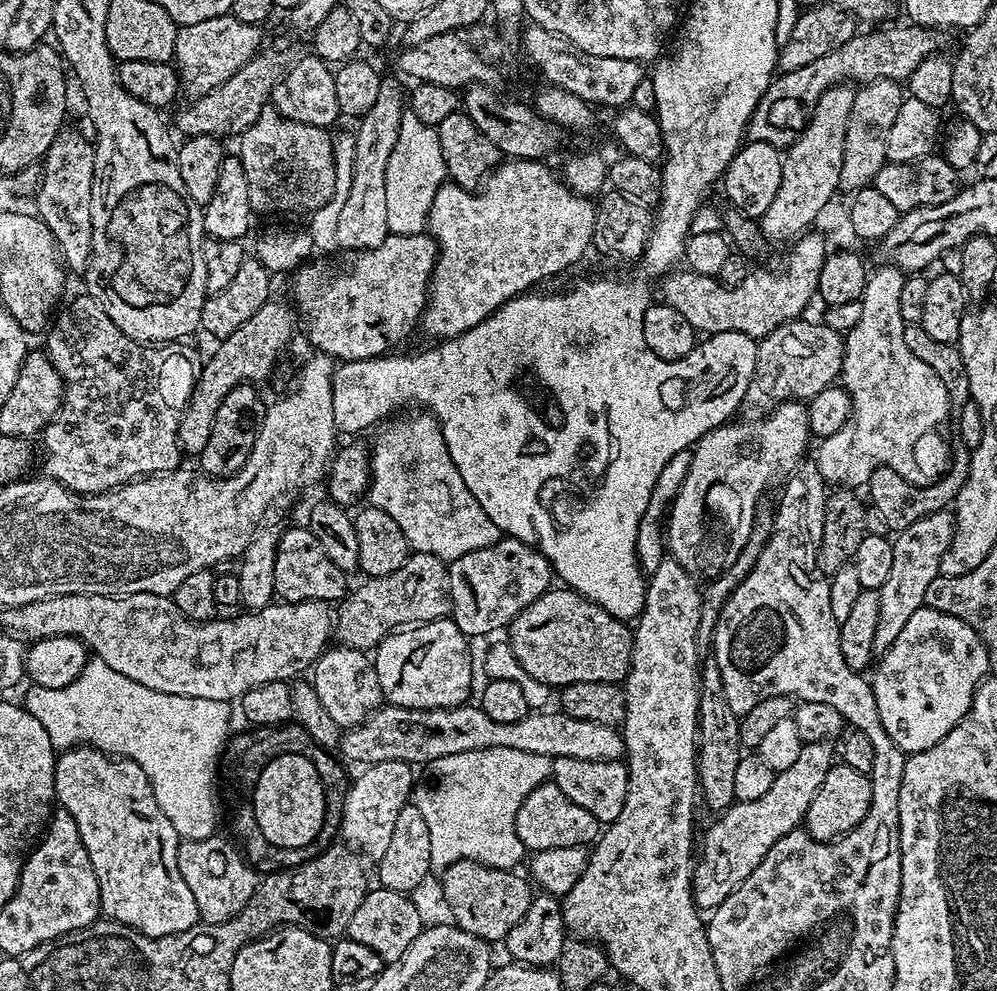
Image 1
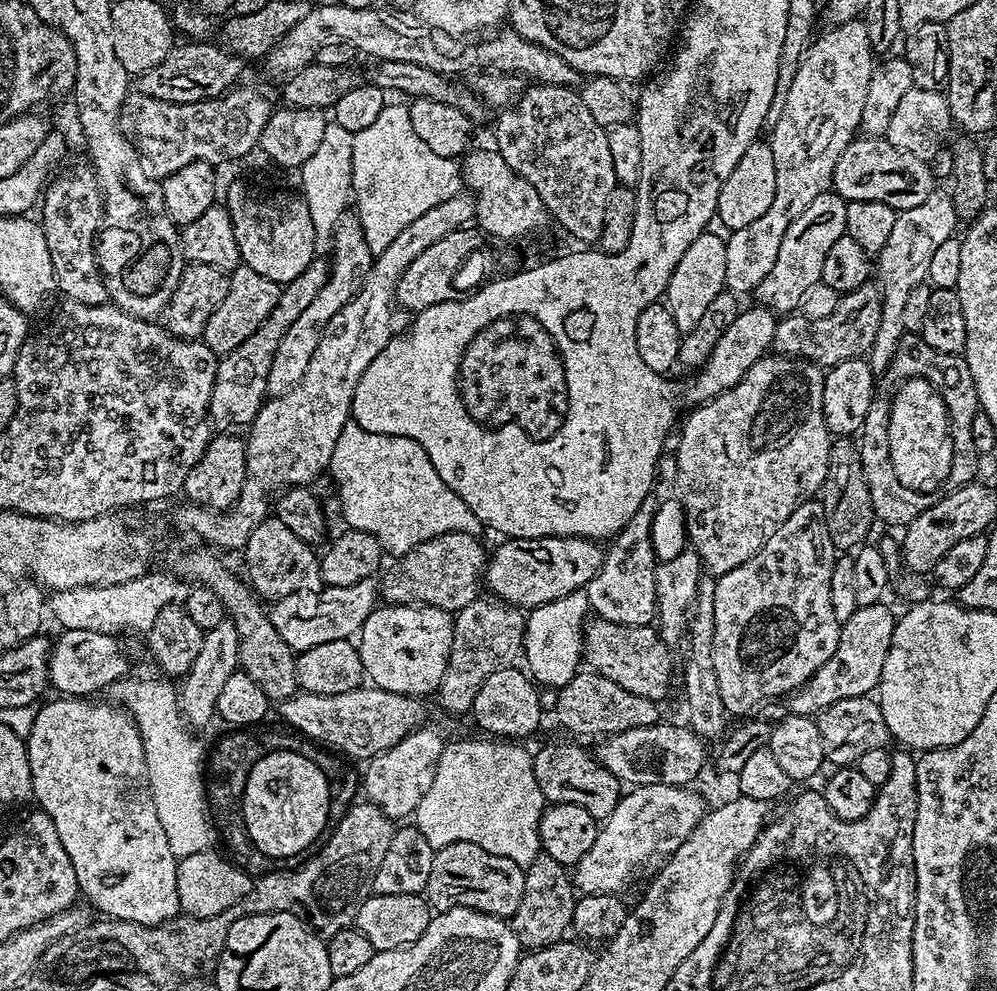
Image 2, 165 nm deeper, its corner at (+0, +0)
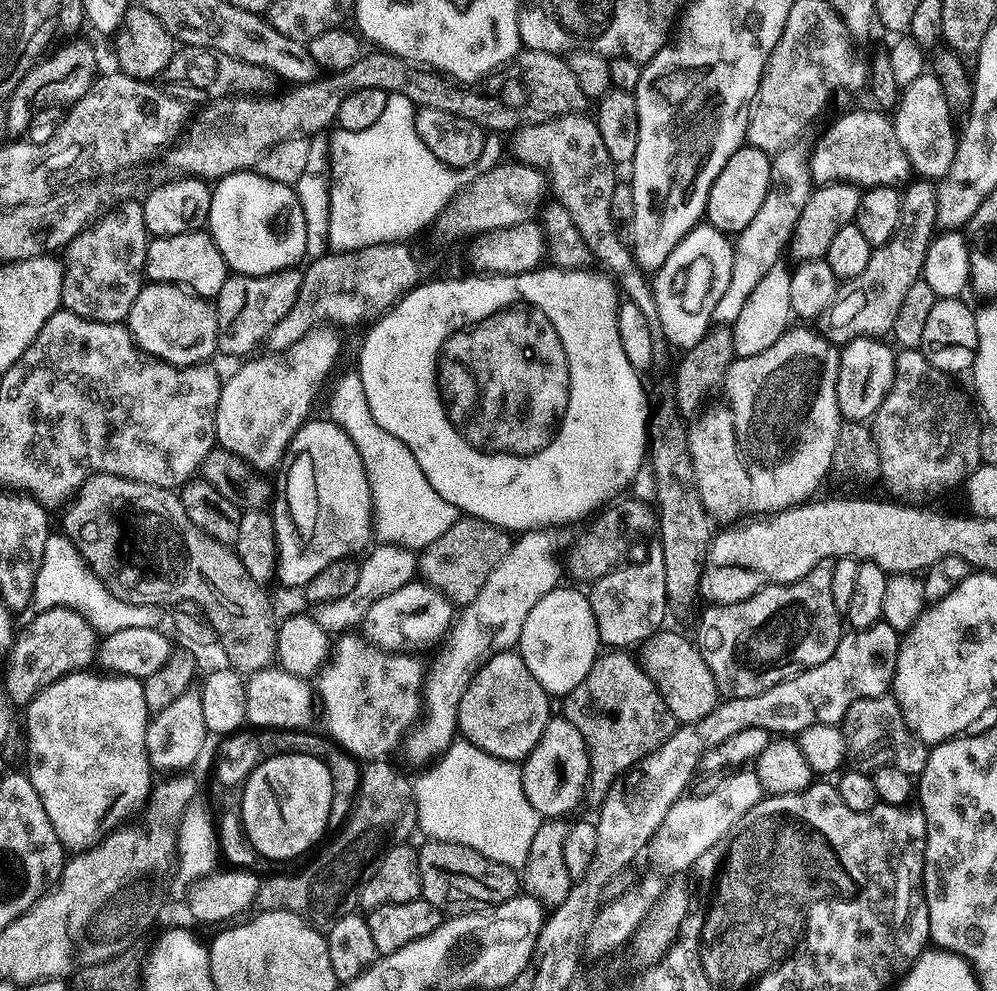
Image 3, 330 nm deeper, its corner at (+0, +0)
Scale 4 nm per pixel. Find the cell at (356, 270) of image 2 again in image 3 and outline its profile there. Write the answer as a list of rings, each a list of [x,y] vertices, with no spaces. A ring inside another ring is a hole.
[[[317,326],[302,334],[289,348],[269,351],[269,356],[245,359],[241,363],[245,364],[221,383],[216,444],[240,455],[255,469],[268,470],[279,460],[281,463],[288,443],[309,419],[308,411],[340,356],[340,336],[335,331],[339,332],[332,326]]]

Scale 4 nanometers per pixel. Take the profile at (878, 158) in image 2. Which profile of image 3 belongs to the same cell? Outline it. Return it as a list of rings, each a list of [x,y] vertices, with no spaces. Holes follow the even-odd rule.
[[[873,111],[848,112],[827,130],[810,154],[813,185],[855,184],[857,188],[867,190],[896,188],[909,183],[913,175],[912,164],[902,150],[902,142],[898,142],[895,123],[883,111]]]

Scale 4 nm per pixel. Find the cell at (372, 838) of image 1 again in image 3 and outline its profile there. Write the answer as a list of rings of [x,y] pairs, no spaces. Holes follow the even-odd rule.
[[[544,530],[519,533],[509,543],[508,552],[502,558],[502,562],[498,562],[498,566],[494,566],[494,570],[490,570],[490,578],[486,578],[482,590],[478,590],[478,598],[474,598],[469,604],[463,605],[459,609],[458,615],[439,649],[441,652],[437,654],[432,668],[430,664],[427,669],[422,689],[422,719],[407,733],[402,744],[404,756],[410,763],[427,765],[429,762],[435,761],[440,753],[446,751],[453,740],[457,739],[458,706],[462,702],[462,694],[466,694],[466,686],[470,686],[474,674],[478,674],[478,670],[492,655],[497,652],[507,652],[519,645],[522,626],[526,626],[526,617],[529,616],[530,610],[534,610],[534,606],[538,606],[538,602],[542,602],[542,598],[546,598],[546,594],[550,594],[550,590],[554,590],[561,583],[562,566],[561,563],[559,566],[555,558],[551,556],[556,544],[547,536],[548,534]]]

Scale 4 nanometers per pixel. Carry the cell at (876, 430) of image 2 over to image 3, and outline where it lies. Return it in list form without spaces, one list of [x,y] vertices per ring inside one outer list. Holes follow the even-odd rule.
[[[905,348],[896,352],[894,382],[870,421],[872,441],[876,443],[880,463],[878,476],[884,479],[887,495],[893,501],[911,506],[927,505],[932,502],[928,500],[942,495],[947,488],[956,488],[964,479],[967,481],[981,465],[978,454],[981,413],[973,397],[969,393],[968,397],[952,380],[955,379],[949,373],[938,370],[917,349]]]

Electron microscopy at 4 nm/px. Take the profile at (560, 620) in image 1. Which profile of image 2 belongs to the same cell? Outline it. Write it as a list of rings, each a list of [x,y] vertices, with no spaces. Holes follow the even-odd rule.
[[[592,618],[587,621],[584,629],[583,663],[591,671],[602,674],[602,678],[618,682],[622,690],[638,694],[638,698],[657,702],[667,698],[672,688],[672,652],[673,649],[662,639],[659,631],[647,624],[622,626]]]

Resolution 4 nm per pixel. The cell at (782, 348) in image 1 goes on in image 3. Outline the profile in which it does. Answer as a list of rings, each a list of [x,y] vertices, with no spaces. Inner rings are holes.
[[[916,178],[907,185],[900,197],[900,225],[886,243],[873,248],[866,270],[847,285],[848,288],[837,295],[836,300],[822,317],[822,335],[837,346],[849,344],[858,338],[884,338],[898,318],[898,309],[902,306],[910,286],[921,279],[926,262],[928,247],[931,246],[937,231],[936,184],[927,178]]]

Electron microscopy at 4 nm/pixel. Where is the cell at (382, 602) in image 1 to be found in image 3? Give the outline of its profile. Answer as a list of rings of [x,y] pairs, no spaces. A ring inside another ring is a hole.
[[[461,515],[460,519],[430,546],[426,546],[418,556],[418,576],[423,583],[436,588],[452,601],[453,605],[463,606],[478,598],[478,590],[490,578],[490,570],[502,562],[508,552],[510,536],[499,524],[480,520],[477,516]]]

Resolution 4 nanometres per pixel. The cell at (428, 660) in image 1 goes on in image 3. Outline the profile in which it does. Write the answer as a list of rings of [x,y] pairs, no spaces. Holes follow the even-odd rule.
[[[413,582],[402,586],[402,590],[394,590],[394,594],[386,594],[386,598],[378,598],[378,602],[366,610],[362,636],[369,644],[385,652],[412,654],[417,651],[415,648],[439,645],[447,637],[453,623],[452,601],[428,584]]]

